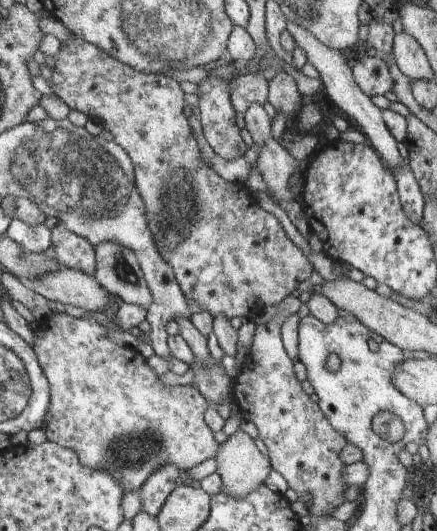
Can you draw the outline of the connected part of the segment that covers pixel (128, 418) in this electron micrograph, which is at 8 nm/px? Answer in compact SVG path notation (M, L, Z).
M66 313L54 314L54 316L50 317L45 323L40 324L40 330L43 333L43 337L36 335L33 348L50 382L49 410L45 415L45 423L43 423L41 427L45 432L47 441L58 443L65 448L74 449L75 453L78 453L79 461L82 462L83 465L95 470L105 470L111 473L116 480L121 482L121 485L128 492L141 489L147 479L149 479L155 471L158 471L163 464L175 464L179 471L187 472L191 468L202 464L205 460L210 460L217 456L221 444L215 440L213 437L214 430L210 428L205 420L205 413L209 407L209 401L207 401L203 393L195 386L162 385L157 380L158 375L152 369L149 369L149 365L145 363L145 359L143 359L137 351L133 351L133 349L129 349L129 347L125 347L125 345L115 345L113 341L109 341L105 327L100 325L99 321L89 319L88 315L80 319L75 319Z

